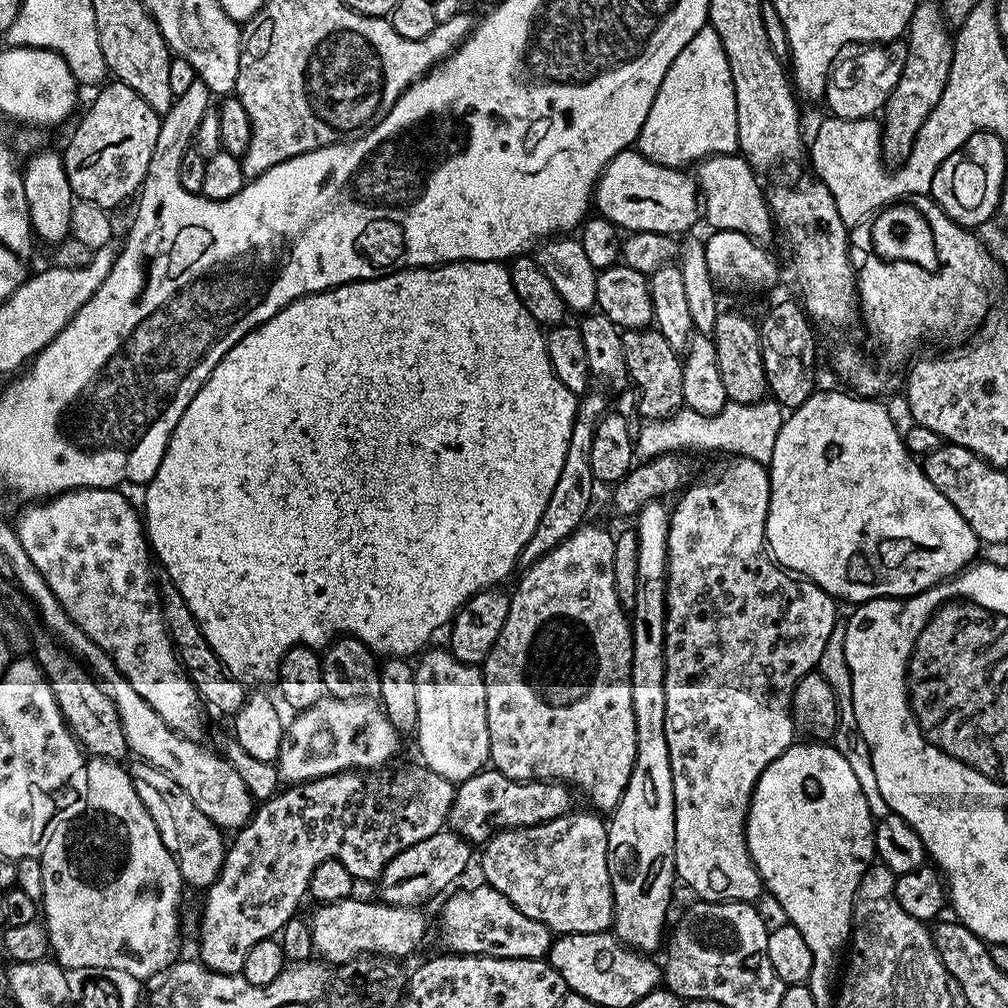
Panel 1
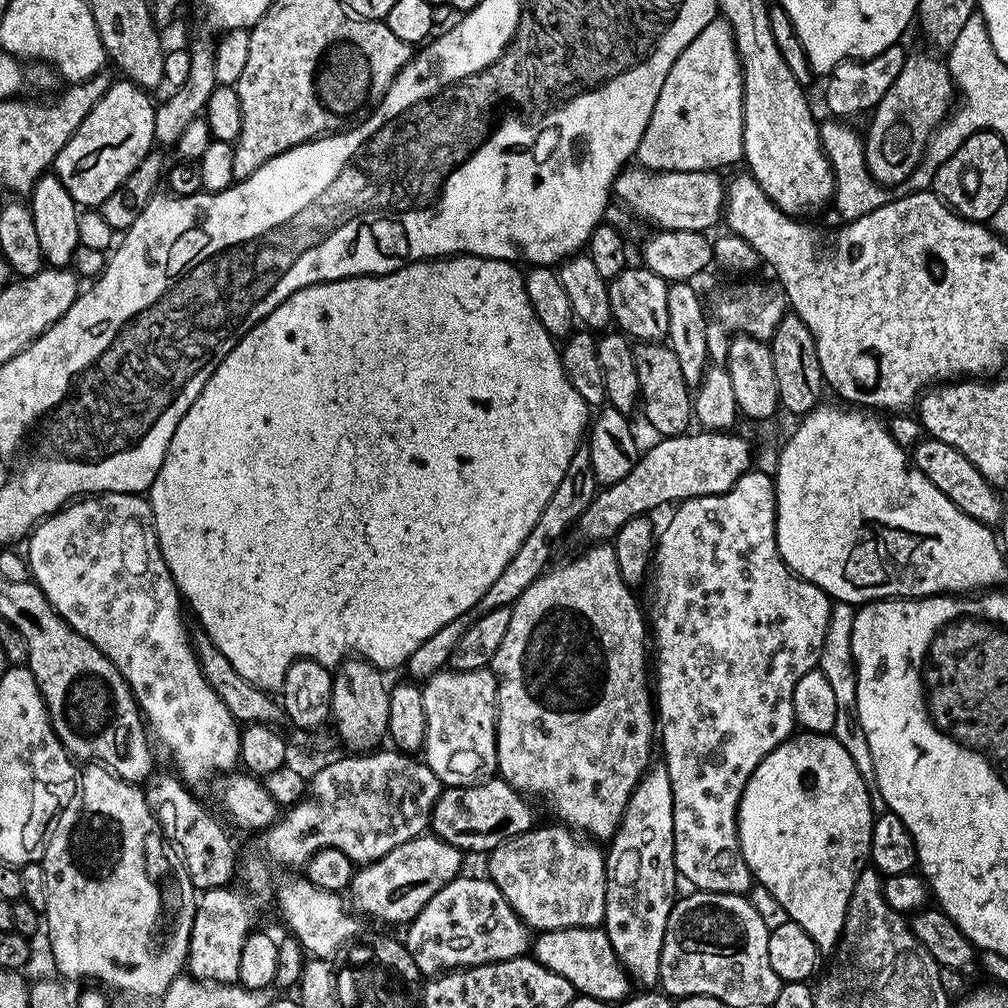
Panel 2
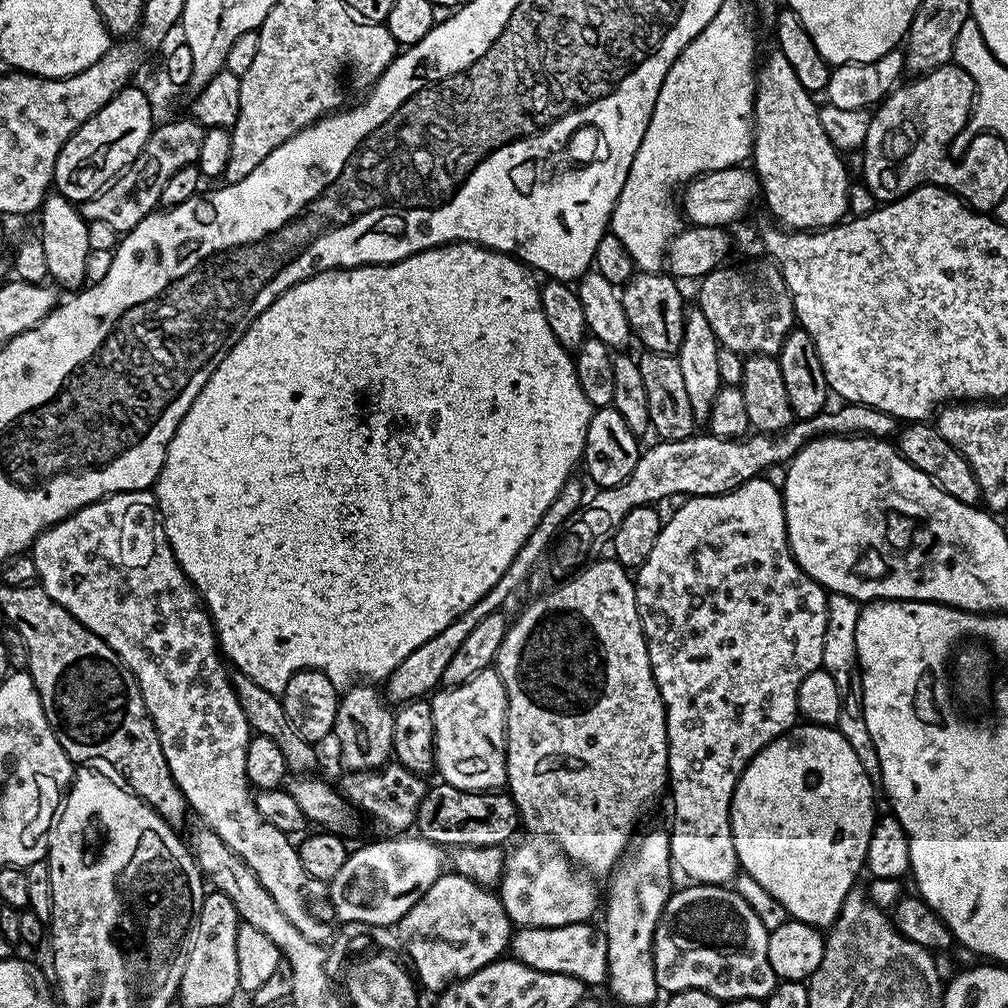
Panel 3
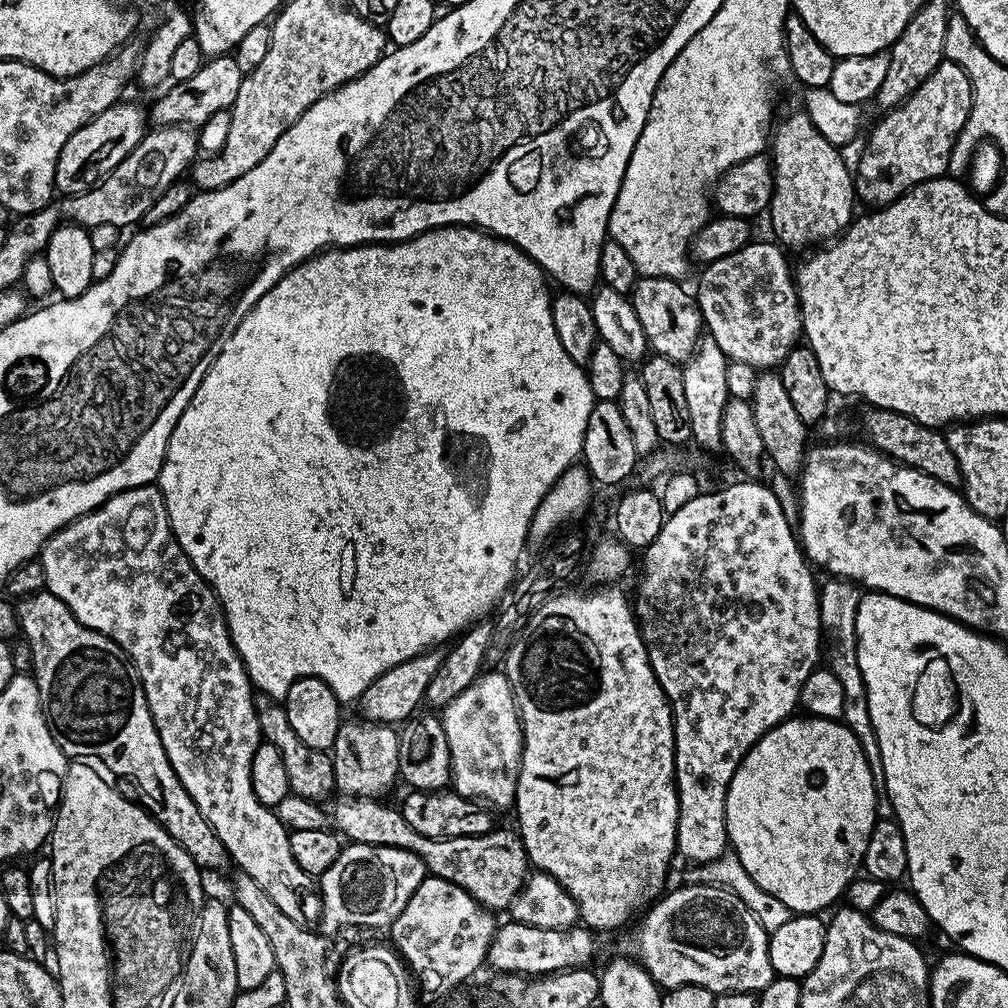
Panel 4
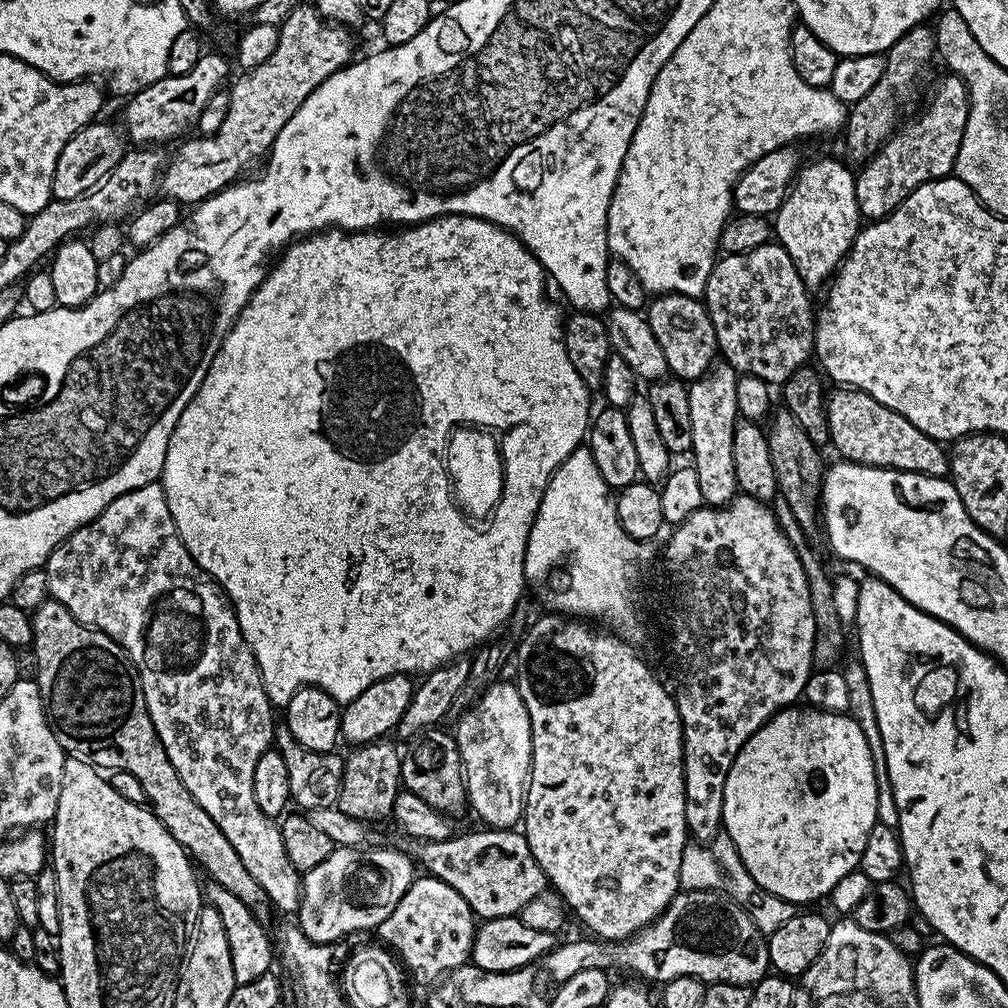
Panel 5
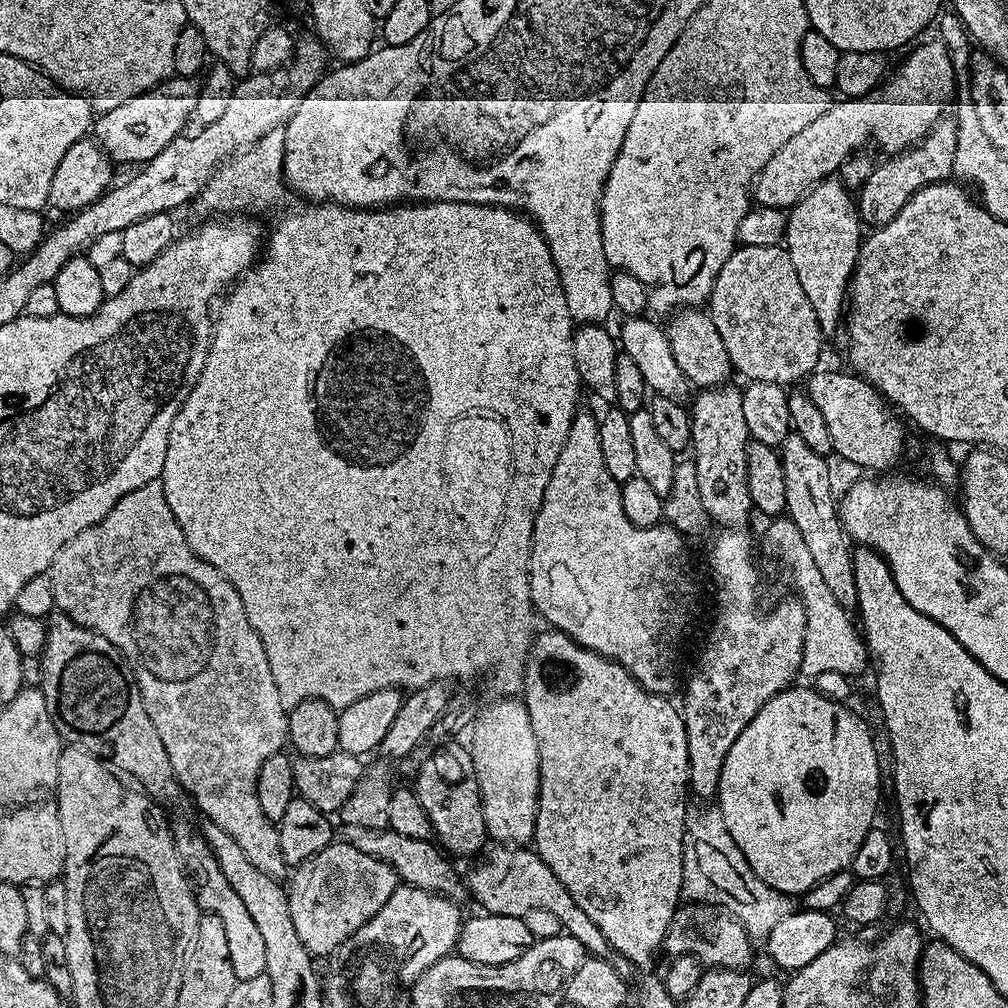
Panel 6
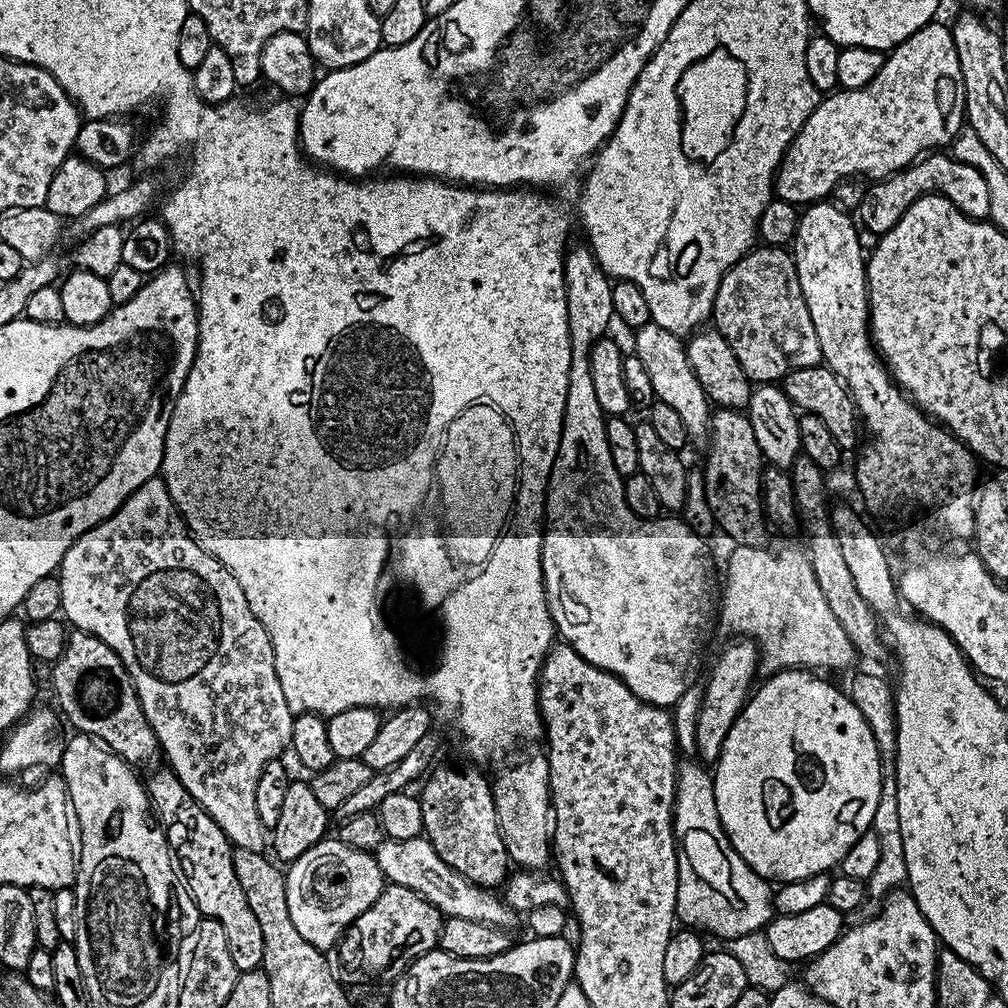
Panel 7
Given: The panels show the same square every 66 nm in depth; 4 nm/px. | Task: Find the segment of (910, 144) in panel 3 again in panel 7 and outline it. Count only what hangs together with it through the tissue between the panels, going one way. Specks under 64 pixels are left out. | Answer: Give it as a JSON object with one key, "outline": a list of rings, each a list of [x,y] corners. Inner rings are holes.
{"outline":[[[928,154],[892,176],[869,183],[860,203],[859,223],[863,227],[865,224],[873,232],[873,237],[879,238],[898,226],[902,214],[914,206],[917,198],[929,194],[939,194],[954,202],[954,206],[958,206],[958,210],[962,210],[962,214],[971,220],[988,220],[990,217],[990,190],[986,186],[986,178],[982,178],[974,166],[962,164],[952,159],[951,155]]]}

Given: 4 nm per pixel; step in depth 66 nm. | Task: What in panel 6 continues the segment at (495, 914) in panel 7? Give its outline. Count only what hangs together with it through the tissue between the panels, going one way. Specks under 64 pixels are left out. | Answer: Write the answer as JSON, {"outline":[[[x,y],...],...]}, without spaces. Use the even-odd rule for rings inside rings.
{"outline":[[[344,824],[342,827],[341,839],[356,850],[370,854],[379,860],[385,861],[396,871],[397,877],[405,884],[410,884],[418,889],[426,889],[439,896],[458,902],[466,894],[466,886],[463,879],[456,876],[453,868],[444,860],[441,849],[431,841],[406,838],[393,832],[392,829],[384,829],[383,832],[376,832],[364,826],[350,826]]]}

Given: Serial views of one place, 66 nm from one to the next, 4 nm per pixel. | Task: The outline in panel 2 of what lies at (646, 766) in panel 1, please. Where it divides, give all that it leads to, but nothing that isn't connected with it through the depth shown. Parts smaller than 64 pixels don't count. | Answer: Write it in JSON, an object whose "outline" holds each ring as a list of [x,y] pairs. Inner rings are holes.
{"outline":[[[663,766],[653,767],[651,770],[641,776],[638,786],[632,791],[630,802],[626,806],[624,816],[620,820],[620,827],[615,836],[611,837],[609,848],[606,848],[604,858],[604,873],[606,874],[606,910],[604,911],[603,929],[604,933],[610,938],[610,946],[614,946],[614,954],[618,954],[620,964],[628,973],[633,981],[636,980],[644,990],[652,990],[660,983],[660,959],[662,958],[662,938],[666,938],[666,918],[670,918],[670,910],[678,899],[678,891],[676,892],[676,880],[678,881],[678,873],[676,863],[674,862],[674,814],[672,813],[672,787],[670,786],[670,778],[668,770]]]}

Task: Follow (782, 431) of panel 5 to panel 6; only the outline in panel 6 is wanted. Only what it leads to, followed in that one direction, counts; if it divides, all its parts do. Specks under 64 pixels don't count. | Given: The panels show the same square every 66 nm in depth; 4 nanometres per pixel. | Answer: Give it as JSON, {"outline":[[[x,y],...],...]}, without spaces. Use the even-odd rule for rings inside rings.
{"outline":[[[789,434],[779,449],[782,474],[786,474],[786,515],[798,526],[805,539],[807,549],[814,558],[827,588],[838,603],[847,610],[857,607],[856,569],[852,566],[853,549],[844,530],[838,511],[838,496],[832,493],[832,468],[829,457],[814,454],[806,441],[795,434]]]}

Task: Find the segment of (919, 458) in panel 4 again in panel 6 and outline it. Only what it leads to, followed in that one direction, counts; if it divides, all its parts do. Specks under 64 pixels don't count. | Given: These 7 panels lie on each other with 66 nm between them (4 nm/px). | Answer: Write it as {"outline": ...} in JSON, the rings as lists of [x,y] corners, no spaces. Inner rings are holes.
{"outline":[[[817,370],[807,377],[806,391],[814,401],[814,406],[818,406],[822,418],[826,418],[826,426],[830,426],[832,451],[837,457],[840,455],[846,463],[857,464],[860,468],[873,468],[876,471],[873,473],[876,474],[884,474],[880,472],[894,467],[899,462],[900,455],[904,452],[901,417],[863,376],[848,370]]]}

